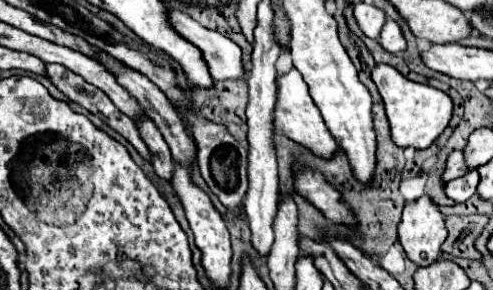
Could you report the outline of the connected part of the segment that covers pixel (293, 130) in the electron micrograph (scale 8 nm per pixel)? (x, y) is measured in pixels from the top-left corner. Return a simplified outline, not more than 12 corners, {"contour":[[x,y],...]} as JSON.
{"contour":[[297,69],[277,79],[277,131],[329,159],[337,151]]}

